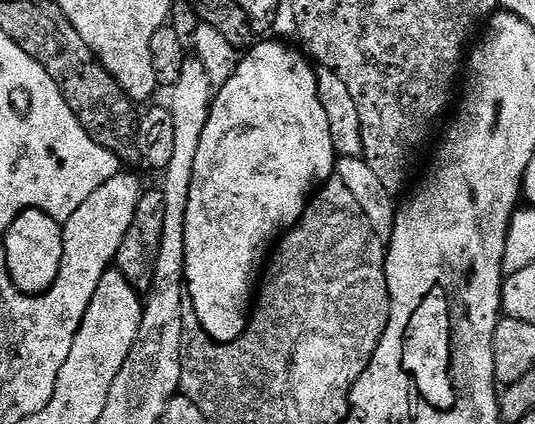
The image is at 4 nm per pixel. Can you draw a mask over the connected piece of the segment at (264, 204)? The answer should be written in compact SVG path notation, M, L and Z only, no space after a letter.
M266 41L255 42L254 46L241 56L238 72L234 74L232 81L217 88L213 96L208 125L204 125L204 137L200 137L200 149L196 152L196 169L192 173L192 189L188 193L188 213L184 221L186 230L184 233L184 249L186 250L184 291L196 309L196 317L200 317L200 325L206 330L207 337L215 343L227 343L231 339L239 339L242 336L244 322L248 317L248 308L252 303L250 286L253 283L255 286L256 276L267 262L268 252L272 247L269 239L273 240L289 231L291 227L295 227L302 214L306 212L306 204L315 194L316 188L335 178L336 175L336 152L332 145L332 129L328 129L328 113L324 113L324 105L320 105L318 76L311 60L301 50L293 51L292 48L285 47L282 43L262 42Z

